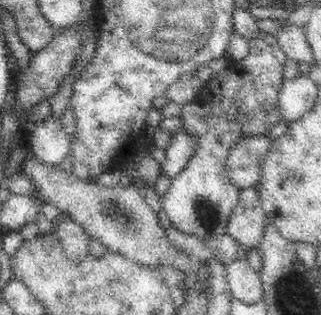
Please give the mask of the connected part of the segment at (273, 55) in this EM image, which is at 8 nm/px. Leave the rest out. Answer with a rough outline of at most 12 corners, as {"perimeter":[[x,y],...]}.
{"perimeter":[[265,32],[184,105],[199,138],[162,210],[197,240],[226,233],[237,140],[282,124],[288,60]]}

